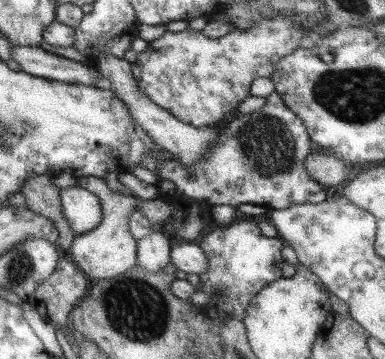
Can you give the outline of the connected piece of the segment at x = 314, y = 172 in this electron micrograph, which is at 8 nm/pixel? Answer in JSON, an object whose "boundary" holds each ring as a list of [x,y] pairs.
{"boundary":[[[312,153],[304,161],[304,168],[312,179],[323,186],[340,185],[348,179],[348,163],[334,155]]]}

